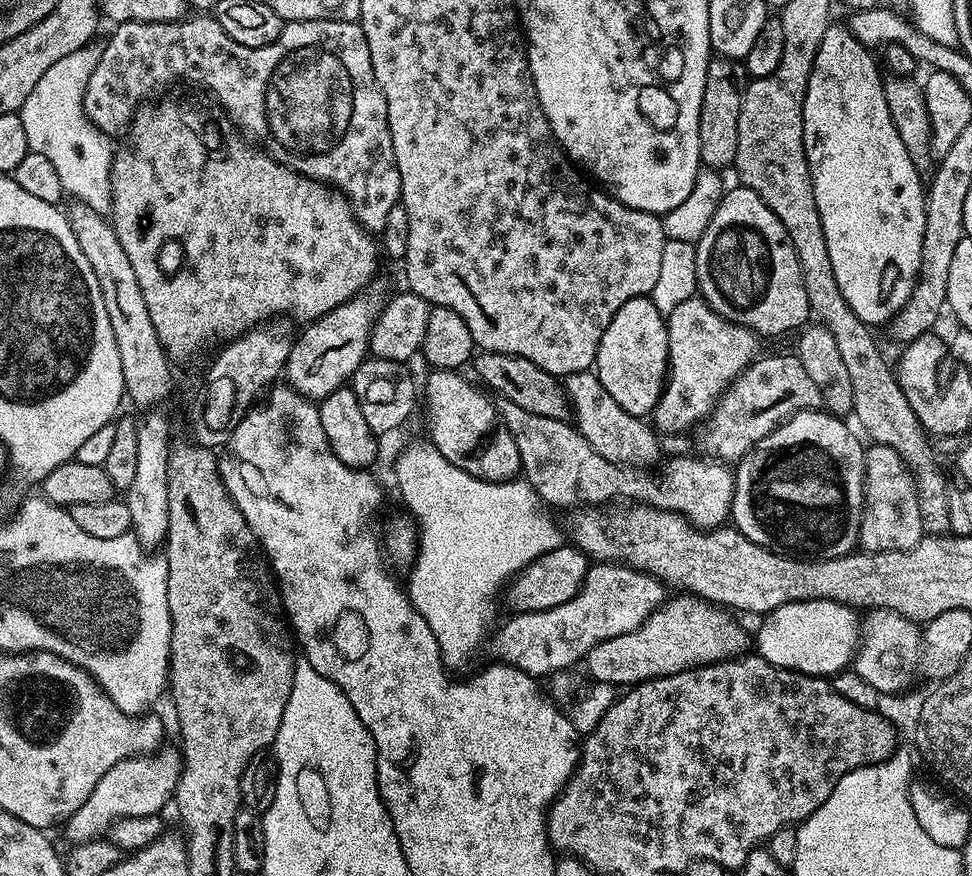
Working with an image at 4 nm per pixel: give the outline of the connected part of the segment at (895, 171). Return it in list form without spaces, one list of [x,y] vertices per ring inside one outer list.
[[[839,22],[828,25],[826,34],[822,34],[822,46],[818,46],[818,54],[814,58],[814,66],[810,70],[810,82],[806,86],[806,102],[802,110],[802,130],[804,131],[804,149],[806,162],[810,166],[810,178],[814,186],[814,202],[818,202],[818,218],[822,218],[822,234],[826,238],[826,250],[830,250],[830,266],[834,266],[834,278],[838,278],[838,290],[842,298],[858,314],[863,324],[869,326],[887,325],[906,306],[910,294],[916,285],[916,275],[920,272],[922,258],[922,234],[924,233],[924,209],[922,207],[922,176],[917,172],[914,162],[910,162],[910,154],[906,154],[906,146],[902,146],[902,138],[898,138],[898,130],[894,126],[894,118],[890,118],[890,106],[886,106],[886,94],[882,72],[876,69],[873,53],[852,32],[851,27],[844,28]]]

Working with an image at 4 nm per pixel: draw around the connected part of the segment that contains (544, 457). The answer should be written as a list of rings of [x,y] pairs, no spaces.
[[[500,400],[498,404],[498,411],[500,418],[503,420],[504,425],[510,430],[510,434],[514,438],[514,446],[518,446],[518,454],[520,455],[521,469],[526,473],[526,479],[531,484],[532,489],[535,490],[537,497],[545,505],[553,504],[556,508],[568,508],[567,510],[580,510],[585,506],[604,506],[609,502],[616,502],[621,496],[624,502],[635,502],[637,504],[647,504],[649,508],[661,508],[667,512],[677,512],[679,516],[685,516],[691,524],[696,528],[702,528],[705,530],[711,530],[713,528],[719,528],[725,523],[732,515],[732,499],[734,498],[734,486],[736,485],[736,477],[733,469],[729,467],[723,460],[713,460],[711,458],[701,458],[696,456],[676,456],[668,465],[664,468],[664,473],[661,476],[651,476],[651,471],[642,468],[633,468],[631,466],[621,466],[610,462],[606,458],[602,458],[602,454],[598,454],[598,450],[594,450],[594,446],[590,446],[590,442],[586,442],[586,438],[582,438],[582,434],[575,428],[568,420],[555,420],[554,418],[546,418],[545,416],[539,416],[538,414],[530,414],[530,410],[522,410],[522,406],[514,406],[514,402],[509,400]]]

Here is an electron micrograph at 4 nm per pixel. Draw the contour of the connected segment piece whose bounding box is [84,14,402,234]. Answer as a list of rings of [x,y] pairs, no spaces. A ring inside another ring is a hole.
[[[188,14],[182,20],[174,22],[138,22],[131,20],[125,24],[115,25],[111,29],[112,37],[108,44],[102,47],[102,58],[98,58],[98,66],[94,66],[94,74],[90,74],[90,82],[84,91],[84,109],[88,117],[98,127],[109,134],[123,133],[131,125],[138,109],[159,90],[163,84],[172,84],[175,80],[193,80],[204,88],[209,88],[216,97],[215,103],[223,108],[231,118],[232,123],[251,138],[257,145],[263,147],[269,156],[273,156],[279,164],[293,168],[298,174],[308,176],[311,180],[319,180],[321,184],[329,185],[341,192],[350,202],[352,213],[356,215],[356,221],[362,227],[373,234],[380,234],[386,226],[386,218],[390,210],[400,203],[400,187],[402,178],[398,174],[398,162],[394,158],[394,142],[390,138],[390,126],[388,125],[388,111],[386,110],[386,98],[374,78],[374,66],[370,62],[370,46],[366,42],[366,34],[362,26],[355,20],[293,20],[285,23],[284,29],[280,31],[280,37],[272,44],[261,48],[242,46],[234,42],[222,30],[212,14]]]

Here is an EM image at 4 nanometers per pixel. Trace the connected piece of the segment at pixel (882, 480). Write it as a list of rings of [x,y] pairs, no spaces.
[[[872,444],[864,454],[864,513],[860,519],[859,547],[866,552],[907,552],[923,535],[912,473],[890,446]]]

